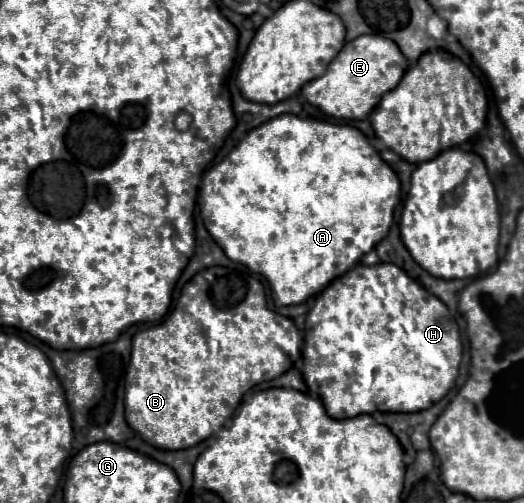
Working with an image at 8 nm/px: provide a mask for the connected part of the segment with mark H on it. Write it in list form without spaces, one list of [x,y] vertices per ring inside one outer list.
[[[356,264],[354,268],[350,268],[344,276],[336,278],[316,300],[314,308],[308,312],[306,318],[306,327],[304,330],[304,347],[302,350],[304,366],[302,368],[302,376],[306,382],[308,391],[316,394],[322,404],[326,406],[328,414],[332,418],[352,418],[358,414],[372,414],[376,412],[418,412],[418,410],[426,410],[430,408],[434,402],[442,400],[448,390],[454,386],[458,376],[458,369],[462,360],[462,342],[460,340],[460,330],[456,320],[452,318],[452,314],[448,312],[446,304],[442,300],[438,300],[434,294],[430,294],[422,284],[418,284],[414,278],[410,278],[402,268],[398,268],[396,264],[374,264],[374,266],[364,266],[364,264]]]

